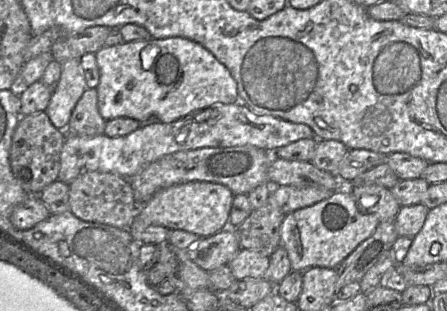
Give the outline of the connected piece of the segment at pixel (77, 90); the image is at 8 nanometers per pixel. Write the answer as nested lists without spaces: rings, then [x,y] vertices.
[[[72,58],[63,62],[60,79],[53,88],[45,110],[57,129],[67,129],[72,111],[87,88],[80,59]]]

